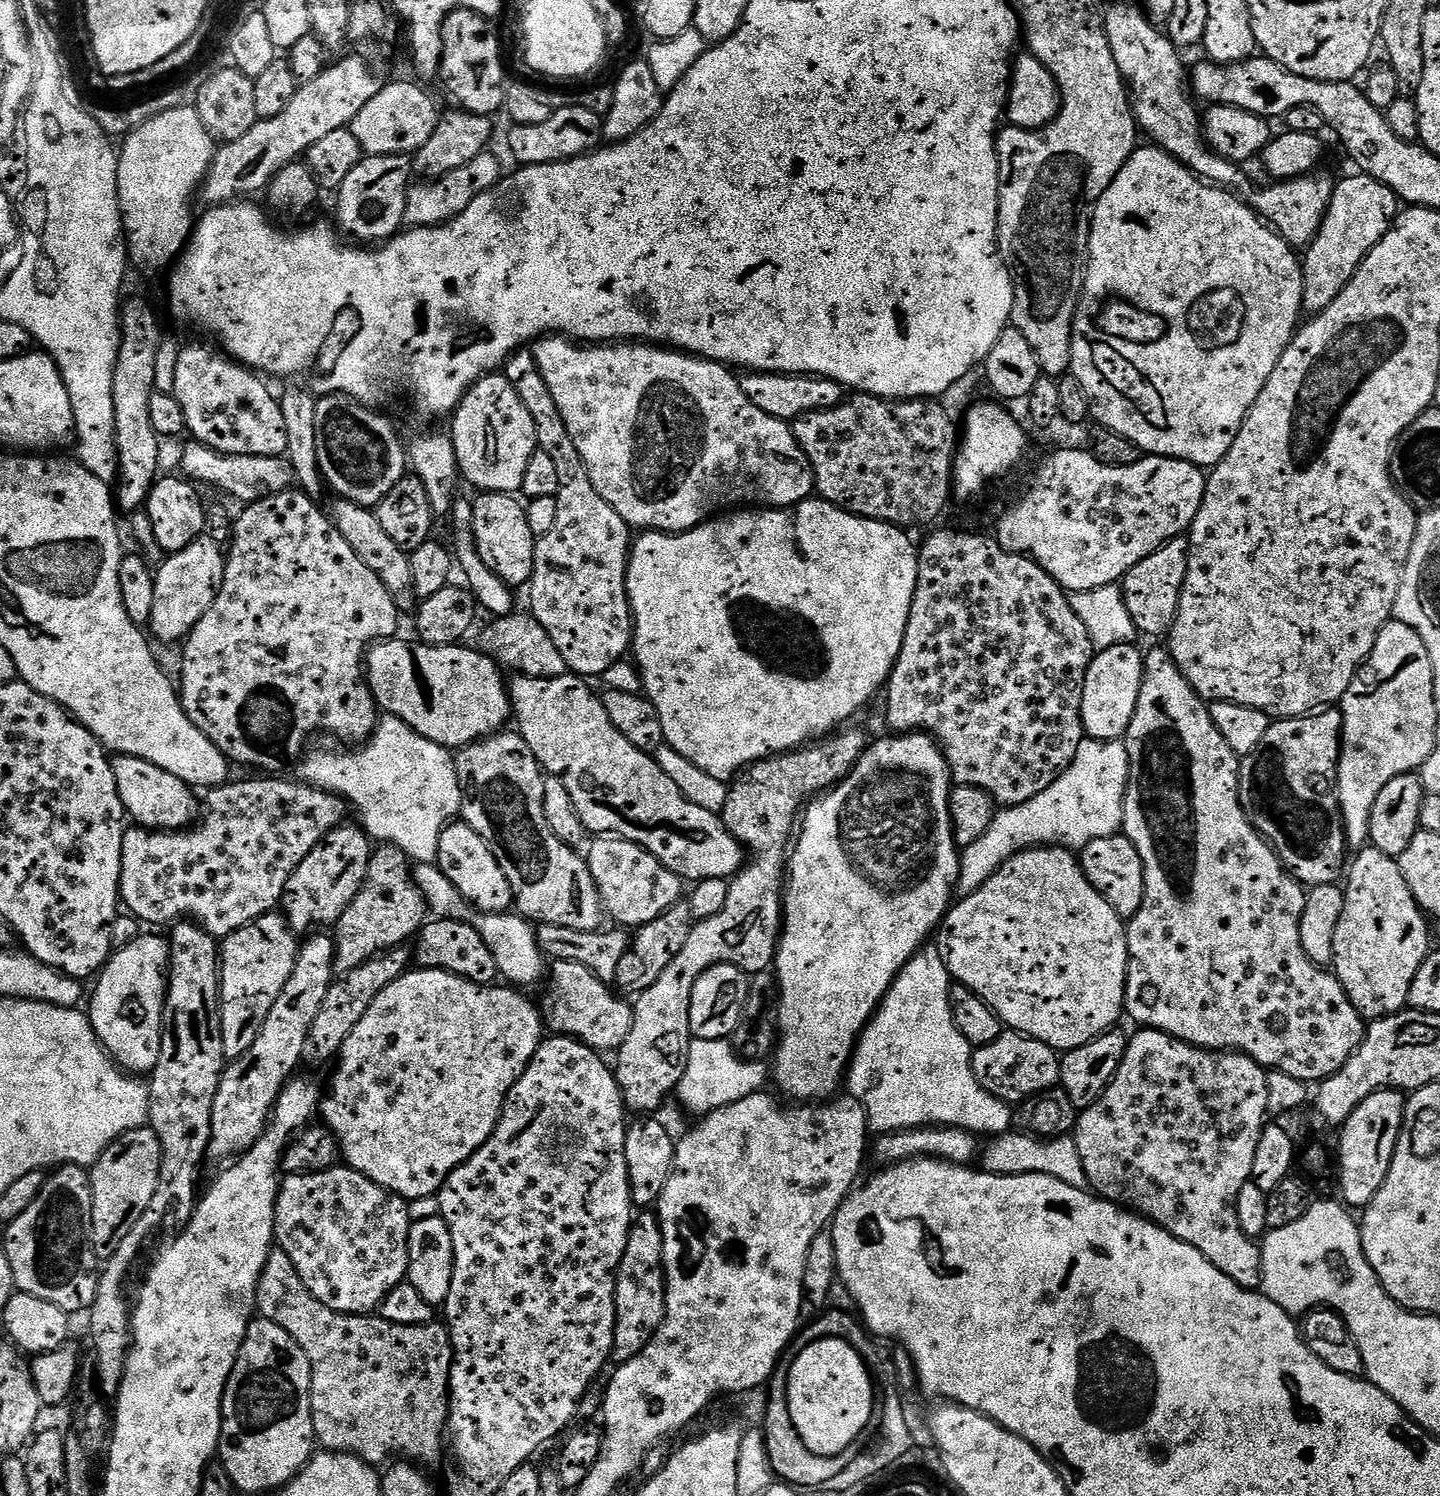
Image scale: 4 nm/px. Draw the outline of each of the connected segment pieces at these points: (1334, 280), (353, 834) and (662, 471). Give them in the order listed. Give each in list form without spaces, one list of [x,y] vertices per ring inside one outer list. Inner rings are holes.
[[[1363,174],[1355,175],[1335,181],[1322,226],[1303,253],[1305,313],[1324,312],[1346,290],[1346,282],[1354,278],[1358,266],[1389,232],[1398,215],[1398,198],[1385,184]]]
[[[351,822],[338,827],[326,837],[294,870],[290,882],[286,882],[286,890],[282,901],[282,915],[293,932],[297,934],[316,934],[321,930],[331,929],[342,918],[342,914],[354,902],[354,898],[364,888],[364,879],[370,866],[370,858],[374,851],[373,841],[363,827],[355,828]]]
[[[549,334],[535,341],[534,351],[542,378],[546,378],[546,386],[550,386],[550,395],[554,397],[554,402],[562,414],[562,422],[566,422],[566,430],[570,430],[570,438],[574,438],[574,446],[584,459],[584,465],[588,467],[590,482],[594,482],[594,490],[598,490],[598,494],[602,494],[602,498],[606,498],[606,502],[614,506],[614,510],[627,522],[629,529],[669,534],[690,532],[693,528],[711,521],[717,514],[724,514],[729,510],[744,510],[749,506],[755,506],[760,510],[795,508],[813,495],[816,475],[812,472],[810,462],[802,446],[796,441],[796,435],[793,434],[791,427],[785,421],[770,418],[770,414],[762,414],[762,410],[758,410],[758,406],[754,406],[754,402],[746,398],[737,373],[731,367],[717,364],[715,360],[689,356],[683,350],[657,346],[651,342],[608,342],[603,346],[585,346],[559,334]]]

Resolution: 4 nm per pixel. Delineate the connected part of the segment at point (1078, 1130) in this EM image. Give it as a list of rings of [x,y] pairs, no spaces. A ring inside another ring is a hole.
[[[1141,1027],[1136,1033],[1131,1033],[1128,1049],[1120,1063],[1118,1074],[1110,1082],[1110,1086],[1104,1091],[1104,1097],[1094,1106],[1083,1109],[1079,1113],[1074,1129],[1074,1139],[1078,1146],[1078,1154],[1082,1154],[1082,1162],[1086,1170],[1091,1191],[1095,1195],[1109,1200],[1112,1204],[1118,1204],[1121,1208],[1131,1210],[1139,1214],[1161,1228],[1174,1234],[1182,1242],[1194,1246],[1206,1259],[1222,1274],[1226,1274],[1238,1286],[1253,1290],[1260,1288],[1262,1278],[1262,1254],[1261,1245],[1253,1237],[1248,1236],[1238,1224],[1238,1214],[1236,1213],[1236,1203],[1238,1193],[1242,1191],[1242,1186],[1246,1186],[1252,1180],[1254,1170],[1254,1154],[1258,1154],[1258,1138],[1262,1134],[1266,1121],[1269,1119],[1268,1110],[1268,1072],[1254,1058],[1245,1056],[1243,1052],[1217,1052],[1206,1048],[1199,1048],[1193,1044],[1182,1042],[1165,1032],[1159,1032],[1156,1028]]]

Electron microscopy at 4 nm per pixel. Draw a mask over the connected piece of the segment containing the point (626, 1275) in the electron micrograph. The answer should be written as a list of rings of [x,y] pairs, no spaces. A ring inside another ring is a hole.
[[[644,1210],[632,1221],[632,1229],[626,1242],[626,1254],[616,1271],[616,1321],[614,1322],[614,1346],[612,1360],[617,1365],[630,1362],[654,1338],[658,1326],[662,1326],[666,1314],[666,1290],[662,1258],[662,1230],[657,1213]]]

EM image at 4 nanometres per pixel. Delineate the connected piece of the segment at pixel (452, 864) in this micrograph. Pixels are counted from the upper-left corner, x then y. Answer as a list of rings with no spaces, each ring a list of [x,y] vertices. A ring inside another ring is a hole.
[[[453,822],[444,829],[436,864],[473,909],[480,912],[506,912],[513,907],[512,887],[506,874],[502,874],[502,866],[498,866],[488,843],[468,824]]]

